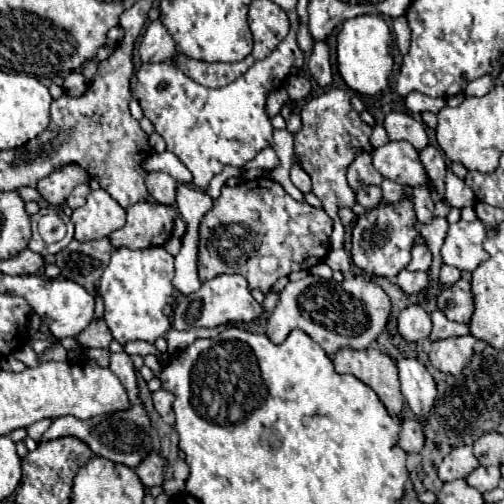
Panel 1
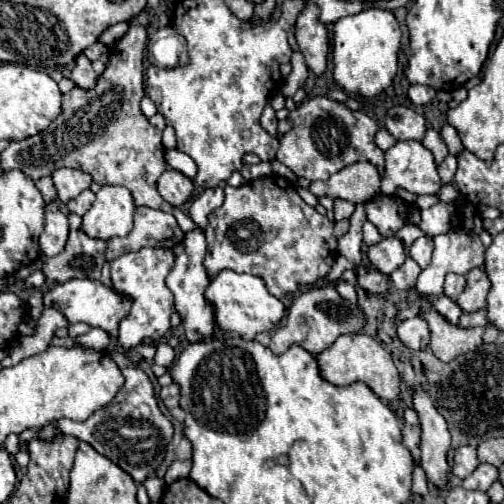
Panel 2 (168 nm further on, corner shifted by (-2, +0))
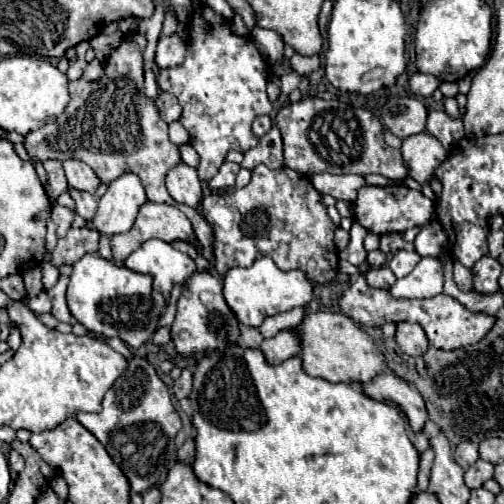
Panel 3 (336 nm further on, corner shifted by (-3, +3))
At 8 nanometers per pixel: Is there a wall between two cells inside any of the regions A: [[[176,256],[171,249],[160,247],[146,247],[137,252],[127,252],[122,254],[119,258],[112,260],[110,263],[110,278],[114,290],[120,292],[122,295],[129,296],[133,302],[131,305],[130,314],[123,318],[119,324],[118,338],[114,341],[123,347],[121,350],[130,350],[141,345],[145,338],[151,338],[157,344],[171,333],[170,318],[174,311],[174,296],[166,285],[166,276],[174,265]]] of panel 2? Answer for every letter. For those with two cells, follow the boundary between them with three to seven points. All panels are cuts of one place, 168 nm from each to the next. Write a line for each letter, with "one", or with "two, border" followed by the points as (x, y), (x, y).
A: one

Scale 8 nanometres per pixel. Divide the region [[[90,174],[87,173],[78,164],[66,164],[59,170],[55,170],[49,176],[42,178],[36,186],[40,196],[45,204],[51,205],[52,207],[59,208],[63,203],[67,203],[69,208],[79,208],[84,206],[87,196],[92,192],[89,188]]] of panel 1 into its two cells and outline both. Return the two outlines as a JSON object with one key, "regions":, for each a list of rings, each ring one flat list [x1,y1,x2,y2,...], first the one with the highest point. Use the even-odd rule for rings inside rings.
{"regions":[[[66,164,49,176,42,178,36,186,45,204,59,208,66,203,67,197,75,186,89,183,90,174,78,164]],[[88,183,78,184,78,186,75,186,71,194,67,197,66,203,68,204,69,208,72,209,84,206,87,196,91,192,92,190,89,188]]]}

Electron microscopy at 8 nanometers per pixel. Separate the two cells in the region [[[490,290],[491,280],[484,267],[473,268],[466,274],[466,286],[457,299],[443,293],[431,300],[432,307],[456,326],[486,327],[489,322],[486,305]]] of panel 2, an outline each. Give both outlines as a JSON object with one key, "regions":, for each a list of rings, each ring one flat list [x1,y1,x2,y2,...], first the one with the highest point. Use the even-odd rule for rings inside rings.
{"regions":[[[484,267,473,268,466,274,466,286,456,301,463,311,475,312,486,308,491,280]],[[445,293,431,300,432,307,438,310,447,321,463,328,472,328,474,326,486,327,489,319,487,317,487,309,481,308,475,312,467,312,461,310,456,299,446,296]]]}

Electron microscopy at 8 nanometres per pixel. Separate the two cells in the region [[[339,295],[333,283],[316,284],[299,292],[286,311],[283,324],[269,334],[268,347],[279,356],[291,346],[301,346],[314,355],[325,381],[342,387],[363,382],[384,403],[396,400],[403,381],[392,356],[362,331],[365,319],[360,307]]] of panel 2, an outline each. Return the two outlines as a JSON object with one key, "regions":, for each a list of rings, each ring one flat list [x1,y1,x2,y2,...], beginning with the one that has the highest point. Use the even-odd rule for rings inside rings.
{"regions":[[[333,283,316,284,299,292,286,311,283,324,278,325,268,336,271,352,279,356,287,352,289,347,298,345,310,354,317,355,342,334,362,331,365,325,363,311,339,295]],[[363,331,342,334,323,352,314,355,322,378,334,386,349,386,363,382,384,403,396,400,400,396,400,384,403,382,392,356,385,348]]]}

